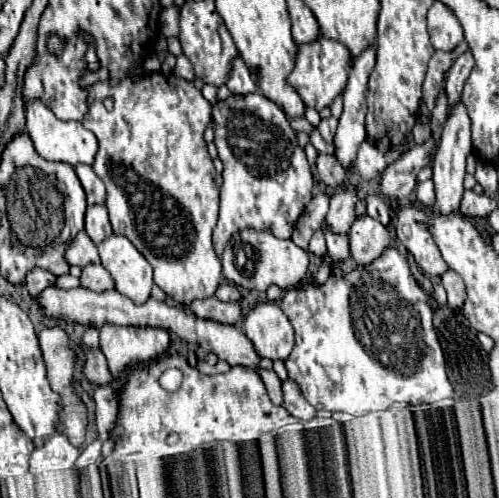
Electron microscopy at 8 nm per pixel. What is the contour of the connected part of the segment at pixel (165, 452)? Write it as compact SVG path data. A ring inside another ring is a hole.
M178 354L164 356L128 370L128 382L120 392L120 414L114 434L114 458L128 454L154 454L166 458L192 452L200 444L214 440L250 442L292 422L300 420L288 414L284 406L272 404L268 390L256 370L246 370L246 366L234 366L226 374L206 376L196 368L190 368L188 360ZM166 368L178 368L184 374L178 392L166 392L158 384L158 378ZM170 432L176 432L180 436L180 442L174 446L166 444L166 436Z

